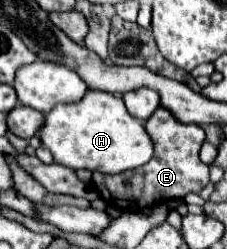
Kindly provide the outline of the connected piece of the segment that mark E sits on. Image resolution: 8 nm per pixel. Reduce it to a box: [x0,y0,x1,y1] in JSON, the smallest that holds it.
[92,108,210,212]

